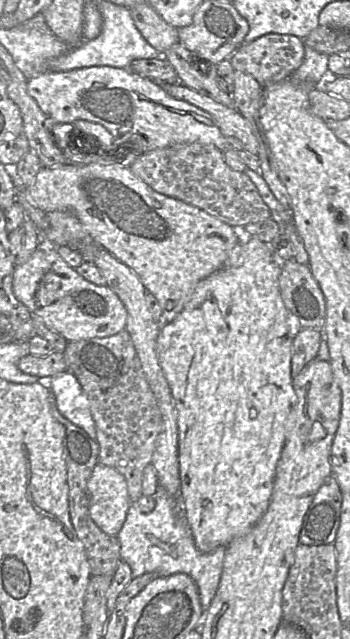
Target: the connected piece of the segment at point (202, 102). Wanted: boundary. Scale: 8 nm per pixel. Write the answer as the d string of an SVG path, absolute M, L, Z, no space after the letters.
M159 82L164 91L171 97L184 100L208 112L221 133L226 138L238 141L244 150L254 155L258 154L259 142L254 135L250 123L235 107L227 107L214 99L202 95L181 83Z

